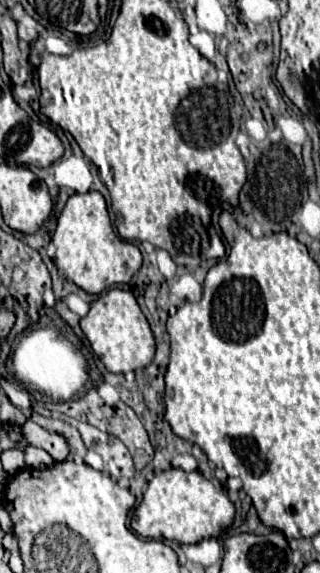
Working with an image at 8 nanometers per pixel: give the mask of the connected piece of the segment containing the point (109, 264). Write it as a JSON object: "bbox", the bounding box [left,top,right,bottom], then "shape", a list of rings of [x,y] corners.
{"bbox":[51,192,141,294],"shape":[[[99,192],[73,194],[67,200],[61,216],[57,218],[57,230],[51,242],[55,244],[55,266],[61,268],[79,288],[91,294],[101,294],[113,284],[129,282],[141,266],[139,248],[115,234],[105,200]]]}

